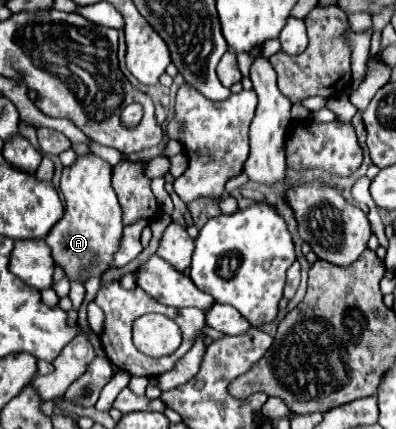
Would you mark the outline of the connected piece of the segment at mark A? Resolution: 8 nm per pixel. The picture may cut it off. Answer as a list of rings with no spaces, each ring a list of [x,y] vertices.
[[[92,152],[78,156],[72,166],[62,170],[60,192],[66,200],[66,212],[60,218],[60,222],[52,228],[52,234],[48,234],[46,244],[52,248],[54,260],[64,268],[64,272],[70,276],[70,280],[80,278],[82,282],[86,282],[90,276],[100,274],[108,268],[112,254],[118,250],[118,240],[122,236],[122,212],[120,212],[116,192],[112,188],[112,166],[110,166],[110,162],[102,160],[100,156],[96,156]]]

